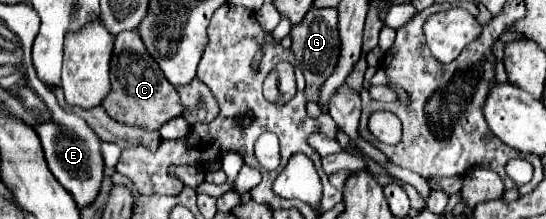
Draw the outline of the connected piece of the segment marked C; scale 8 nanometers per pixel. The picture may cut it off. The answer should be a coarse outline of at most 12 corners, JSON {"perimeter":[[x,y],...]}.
{"perimeter":[[138,32],[116,36],[112,90],[116,122],[160,130],[182,116],[176,88]]}

